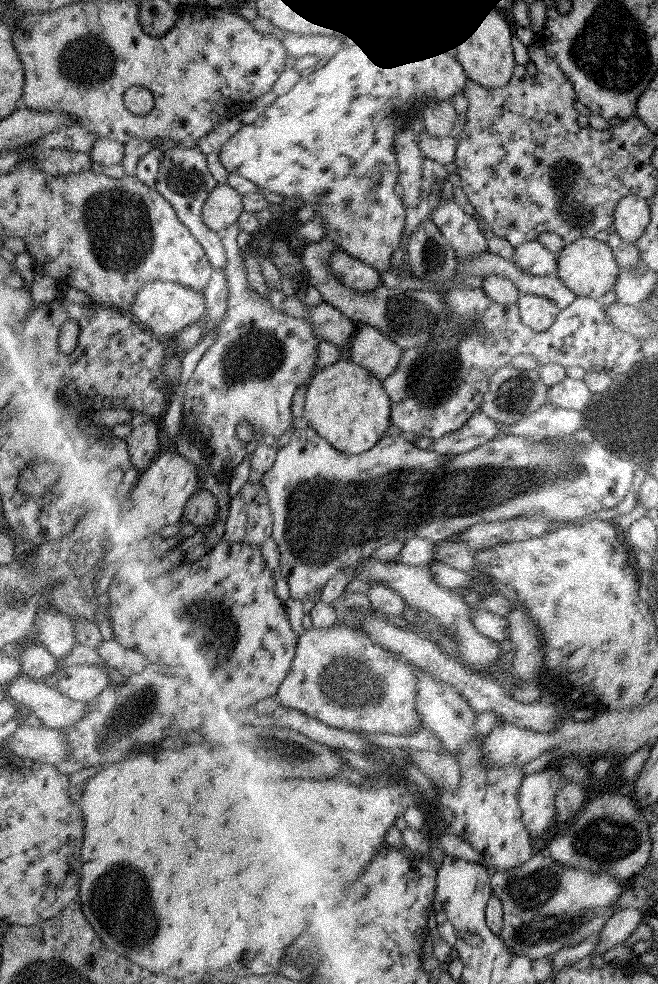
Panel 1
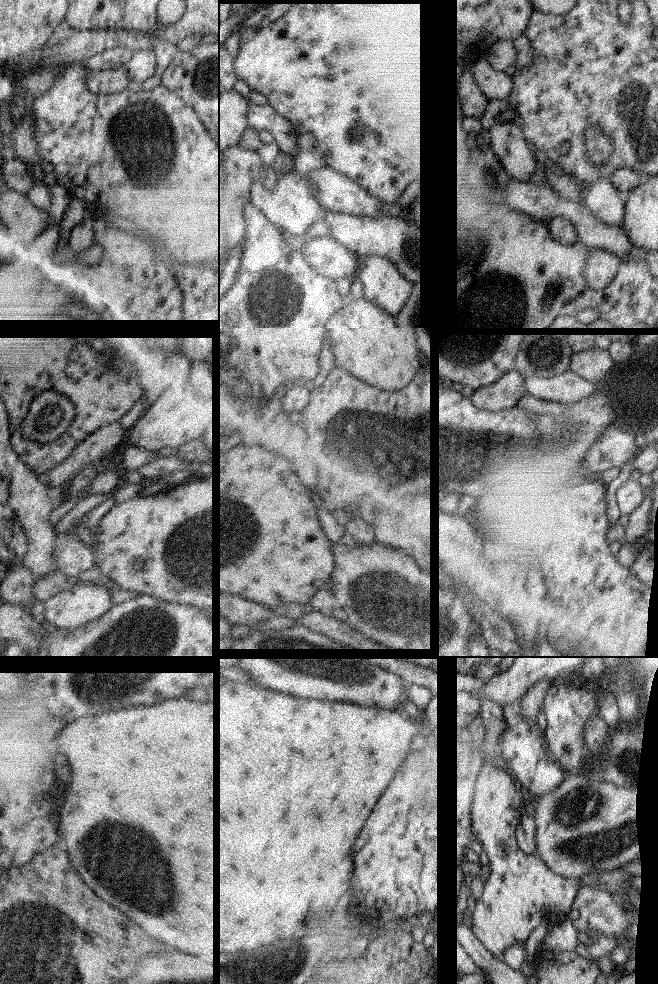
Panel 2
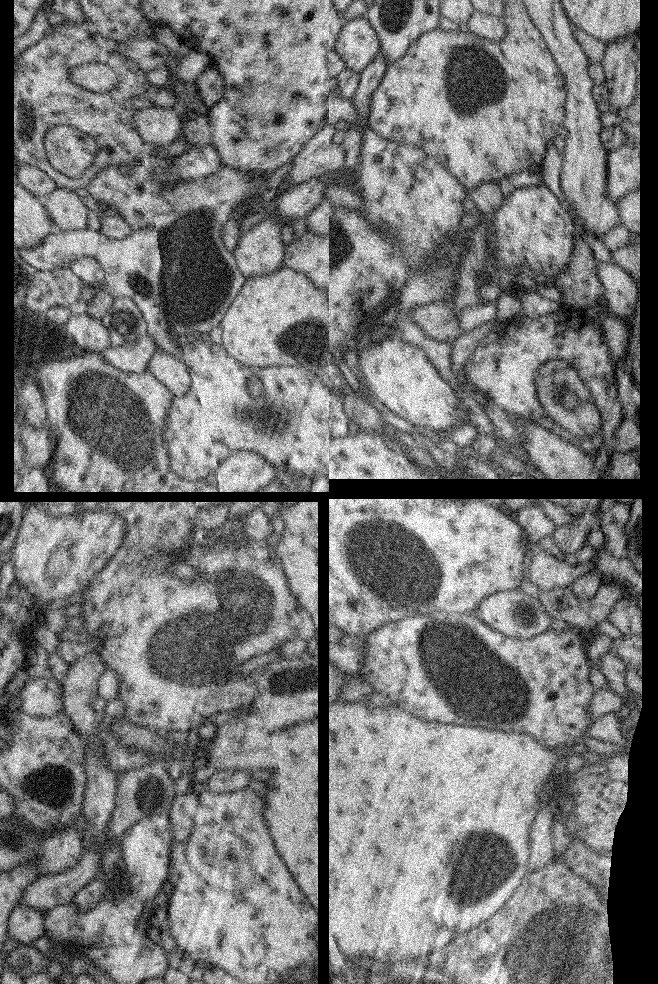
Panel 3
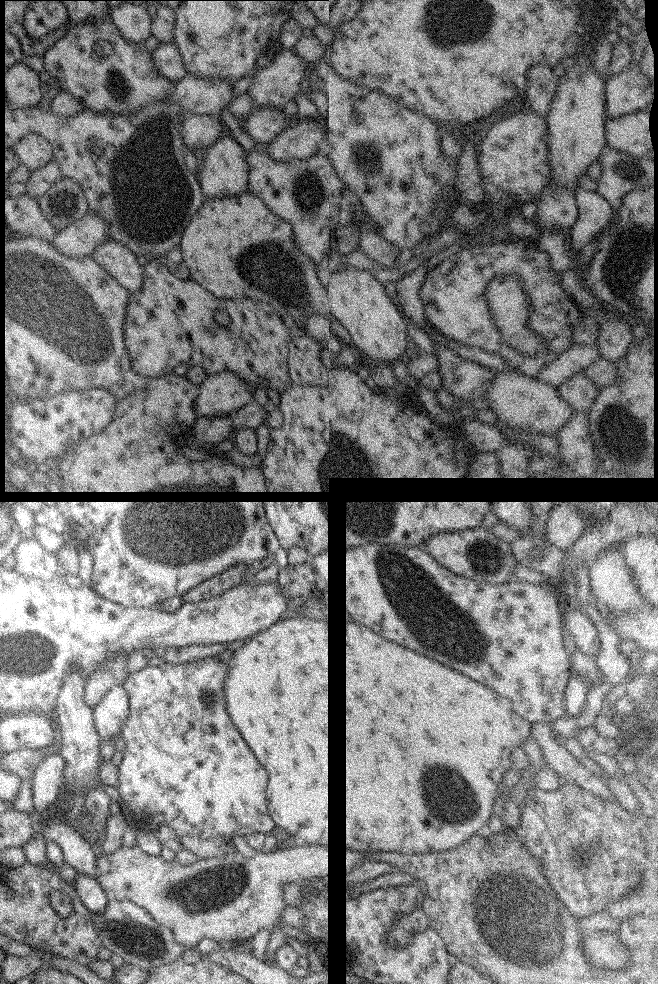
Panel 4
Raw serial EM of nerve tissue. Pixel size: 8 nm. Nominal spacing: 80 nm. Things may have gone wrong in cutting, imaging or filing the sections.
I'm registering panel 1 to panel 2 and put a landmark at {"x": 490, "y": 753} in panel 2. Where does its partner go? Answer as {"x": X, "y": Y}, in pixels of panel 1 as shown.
{"x": 454, "y": 840}

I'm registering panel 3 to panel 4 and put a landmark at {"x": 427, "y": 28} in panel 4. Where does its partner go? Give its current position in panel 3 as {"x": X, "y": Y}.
{"x": 456, "y": 80}

